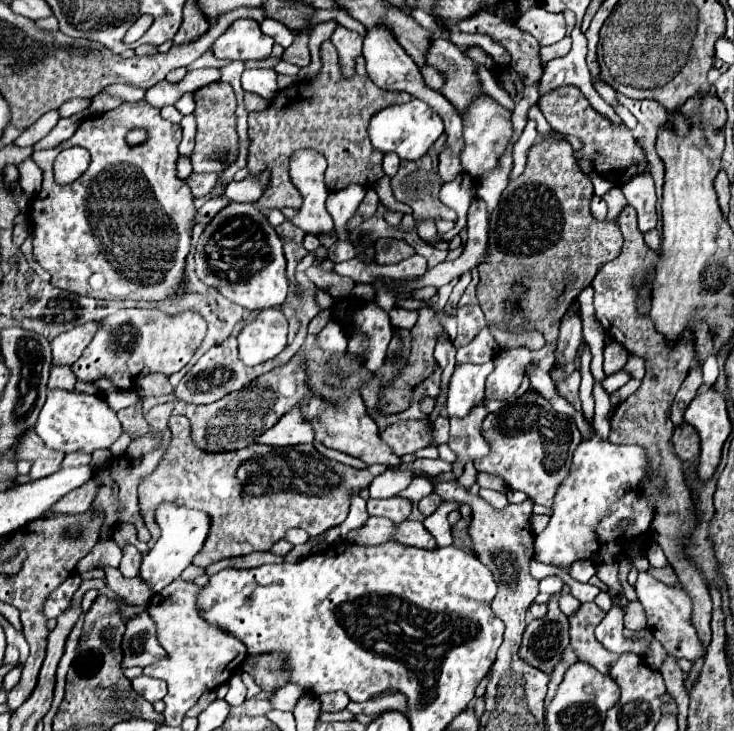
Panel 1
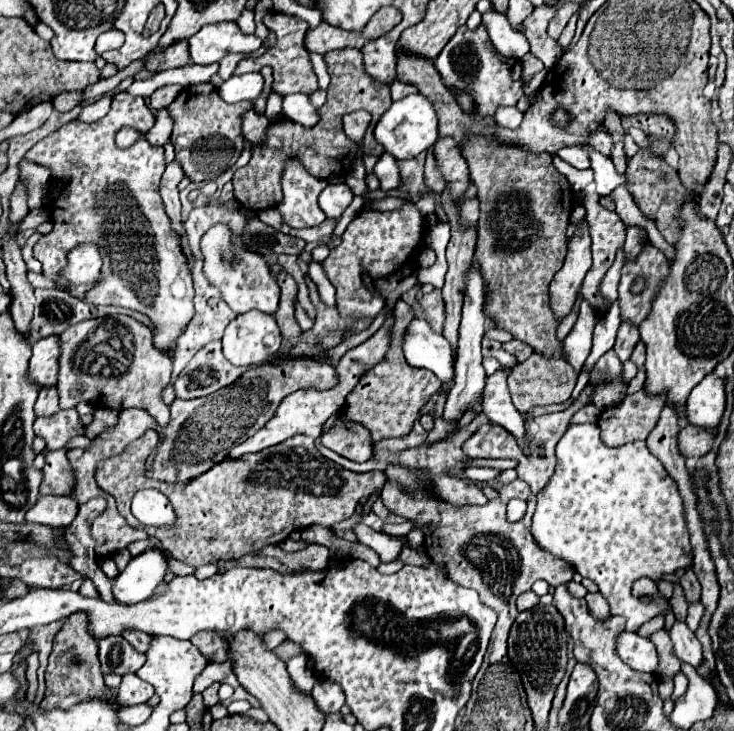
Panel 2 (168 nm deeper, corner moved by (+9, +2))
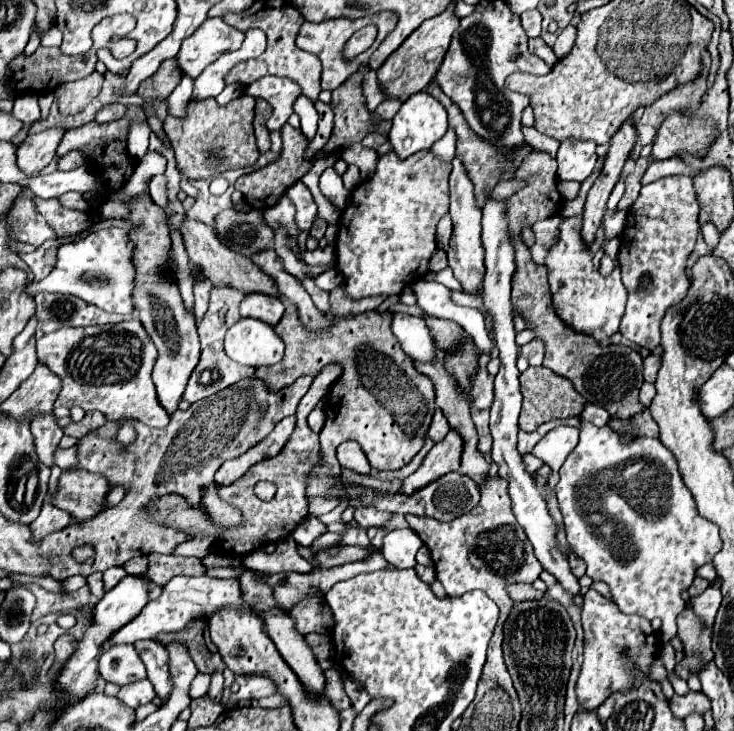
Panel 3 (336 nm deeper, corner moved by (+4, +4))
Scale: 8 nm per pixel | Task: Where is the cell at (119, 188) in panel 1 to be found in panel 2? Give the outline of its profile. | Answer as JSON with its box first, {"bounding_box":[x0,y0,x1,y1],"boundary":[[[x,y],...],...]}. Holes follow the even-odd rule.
{"bounding_box":[26,92,194,354],"boundary":[[[120,92],[112,98],[110,112],[98,122],[84,124],[80,120],[72,120],[64,124],[60,130],[56,130],[54,134],[42,138],[26,152],[26,160],[48,168],[52,172],[50,180],[60,186],[60,192],[54,194],[46,204],[54,228],[50,234],[40,236],[38,244],[34,246],[34,258],[42,264],[44,276],[50,278],[52,282],[58,282],[62,270],[66,268],[68,252],[86,242],[96,244],[104,264],[102,264],[100,280],[92,286],[92,290],[86,292],[84,300],[90,304],[124,306],[150,316],[150,320],[154,320],[156,324],[154,344],[160,350],[168,350],[170,354],[174,354],[176,336],[184,330],[184,326],[194,316],[194,306],[192,306],[194,288],[192,288],[190,260],[182,252],[180,234],[174,232],[172,222],[160,198],[160,180],[166,168],[164,146],[152,146],[150,142],[140,140],[128,150],[120,150],[114,144],[114,134],[122,126],[134,126],[142,132],[154,126],[154,114],[144,102],[144,98],[134,98],[128,92]]]}

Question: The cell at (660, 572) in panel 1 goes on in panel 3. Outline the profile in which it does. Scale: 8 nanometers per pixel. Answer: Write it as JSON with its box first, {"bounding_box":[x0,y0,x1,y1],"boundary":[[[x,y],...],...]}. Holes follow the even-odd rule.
{"bounding_box":[677,610,713,678],"boundary":[[[683,610],[677,616],[677,626],[677,636],[685,650],[685,658],[677,664],[677,674],[679,678],[689,678],[691,674],[699,674],[701,668],[713,660],[713,630],[703,626],[693,610]]]}

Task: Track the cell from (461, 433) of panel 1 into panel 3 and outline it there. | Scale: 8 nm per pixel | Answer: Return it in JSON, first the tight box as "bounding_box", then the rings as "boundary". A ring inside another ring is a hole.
{"bounding_box":[447,156,485,294],"boundary":[[[459,156],[453,158],[453,172],[449,178],[451,184],[451,222],[453,222],[453,234],[447,250],[447,262],[455,274],[455,278],[461,282],[467,294],[473,294],[481,288],[485,264],[483,264],[483,246],[481,246],[481,210],[475,202],[475,192],[473,192],[473,182],[467,176],[467,170],[461,162]]]}

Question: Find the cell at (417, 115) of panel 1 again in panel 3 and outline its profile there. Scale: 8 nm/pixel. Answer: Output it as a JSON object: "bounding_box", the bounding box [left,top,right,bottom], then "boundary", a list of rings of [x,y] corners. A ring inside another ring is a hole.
{"bounding_box":[389,92,447,158],"boundary":[[[419,92],[415,96],[409,96],[401,110],[395,114],[393,118],[393,126],[389,132],[389,142],[393,144],[393,150],[401,156],[401,158],[409,158],[411,154],[431,148],[437,140],[443,138],[443,134],[447,132],[447,110],[443,108],[443,104],[439,100],[435,100],[429,92]]]}

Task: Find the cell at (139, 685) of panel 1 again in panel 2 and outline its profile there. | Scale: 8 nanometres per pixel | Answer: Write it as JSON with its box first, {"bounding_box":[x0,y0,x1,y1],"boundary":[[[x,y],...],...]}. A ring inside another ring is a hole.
{"bounding_box":[118,674,154,706],"boundary":[[[126,674],[122,678],[122,684],[118,688],[118,700],[124,706],[144,704],[152,696],[154,696],[154,686],[144,682],[144,680],[140,680],[136,674]]]}

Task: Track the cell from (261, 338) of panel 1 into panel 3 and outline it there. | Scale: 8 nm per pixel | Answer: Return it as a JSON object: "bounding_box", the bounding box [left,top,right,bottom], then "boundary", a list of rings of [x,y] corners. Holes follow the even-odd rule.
{"bounding_box":[225,318,285,366],"boundary":[[[241,318],[225,334],[225,354],[245,366],[273,366],[283,358],[285,344],[269,324],[255,318]]]}

